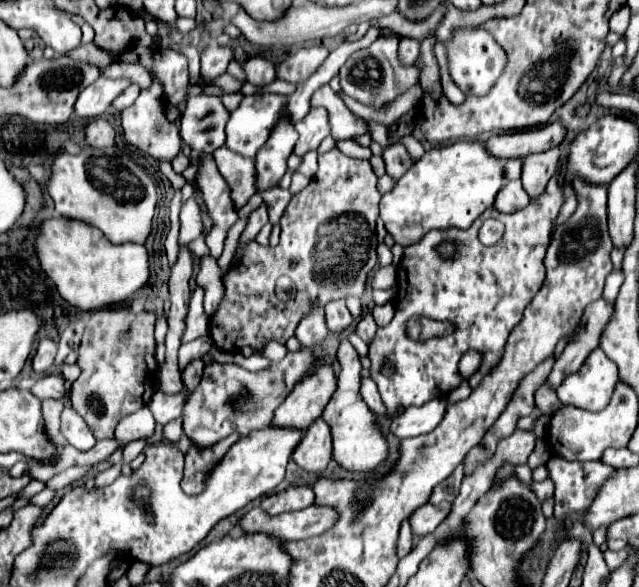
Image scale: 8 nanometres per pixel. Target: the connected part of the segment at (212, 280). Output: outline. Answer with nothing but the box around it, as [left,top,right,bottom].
[196,257,222,317]

